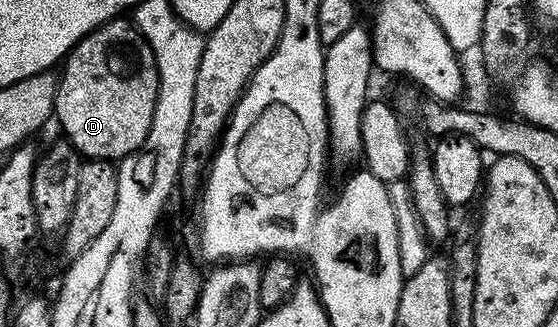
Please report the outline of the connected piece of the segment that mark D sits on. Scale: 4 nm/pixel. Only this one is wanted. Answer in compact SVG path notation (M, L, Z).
M126 19L106 22L78 42L64 58L60 69L54 117L63 129L65 140L77 150L83 158L117 162L144 143L148 127L152 127L152 111L156 111L158 94L158 68L152 55L152 47L142 38L142 34Z

